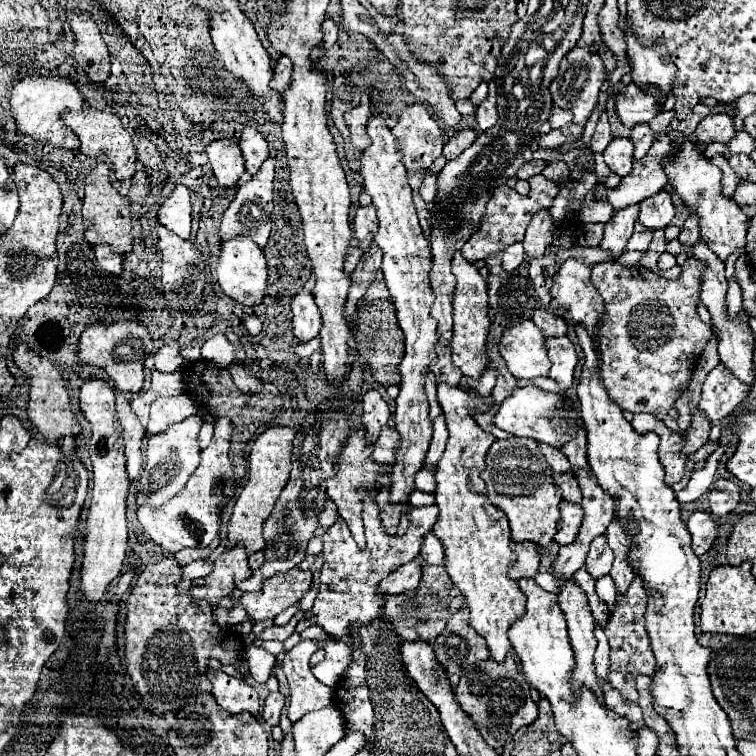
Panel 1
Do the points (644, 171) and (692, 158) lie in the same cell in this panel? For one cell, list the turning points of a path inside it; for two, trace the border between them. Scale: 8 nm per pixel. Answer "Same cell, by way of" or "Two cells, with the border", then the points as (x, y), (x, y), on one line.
Two cells, with the border (663, 134), (668, 136), (670, 143), (673, 144), (673, 150), (661, 160), (661, 168), (663, 168), (665, 176), (667, 176), (667, 185)

